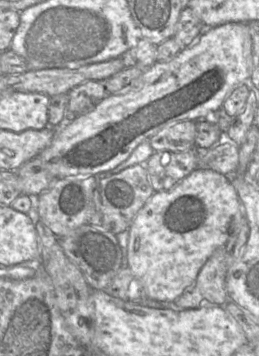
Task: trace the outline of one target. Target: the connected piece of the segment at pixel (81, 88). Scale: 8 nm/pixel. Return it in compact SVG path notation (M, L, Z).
M90 80L83 82L68 92L69 102L64 114L64 122L93 110L106 96L107 91L102 82Z

